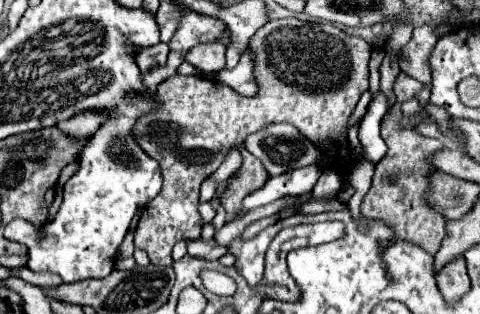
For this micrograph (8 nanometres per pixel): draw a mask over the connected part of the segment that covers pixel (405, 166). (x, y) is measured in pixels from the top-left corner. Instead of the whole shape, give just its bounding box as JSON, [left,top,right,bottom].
[360,72,446,255]

